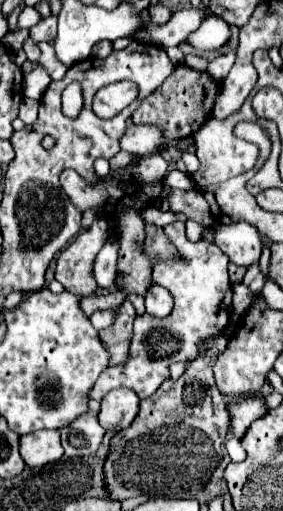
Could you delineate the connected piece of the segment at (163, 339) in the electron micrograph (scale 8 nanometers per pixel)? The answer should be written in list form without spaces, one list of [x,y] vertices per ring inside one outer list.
[[[182,222],[168,224],[166,228],[168,238],[172,244],[182,252],[186,258],[186,264],[156,264],[154,266],[154,282],[174,296],[174,310],[166,318],[152,318],[148,314],[138,316],[134,320],[134,336],[130,342],[130,352],[124,364],[106,368],[96,384],[92,386],[90,398],[102,400],[110,390],[126,386],[132,388],[140,400],[152,396],[164,380],[170,378],[170,364],[180,360],[192,360],[200,352],[198,342],[208,342],[216,336],[220,336],[220,328],[216,328],[216,316],[218,310],[230,294],[232,286],[228,280],[228,256],[208,240],[190,242],[184,232]]]

